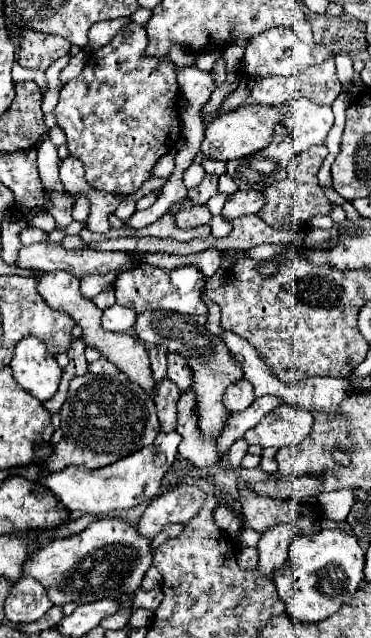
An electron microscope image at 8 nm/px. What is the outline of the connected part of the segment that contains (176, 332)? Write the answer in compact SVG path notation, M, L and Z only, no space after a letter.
M145 311L145 313L141 313L137 319L135 333L137 333L137 337L141 337L147 343L165 345L171 351L175 351L175 339L181 339L179 351L181 351L181 355L187 357L189 367L193 371L191 391L195 393L193 413L197 417L197 429L201 433L201 439L217 441L221 437L227 417L231 413L223 403L223 395L225 395L227 387L231 387L243 379L243 369L235 363L227 345L217 335L207 331L207 327L197 325L193 321L193 317L175 313L175 311Z

